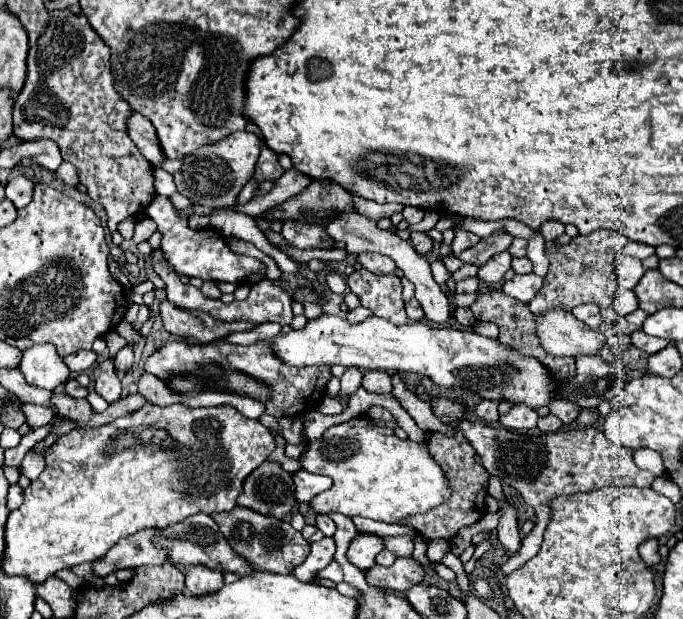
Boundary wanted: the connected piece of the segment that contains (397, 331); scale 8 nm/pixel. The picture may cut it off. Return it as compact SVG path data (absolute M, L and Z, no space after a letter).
M322 314L320 318L308 320L302 330L290 330L288 334L278 334L270 340L266 340L272 352L284 360L288 366L356 366L356 368L366 368L366 370L404 370L404 372L416 372L422 376L428 376L434 384L438 386L464 386L472 392L478 392L486 400L510 400L510 402L524 402L530 408L538 406L548 406L550 396L556 396L556 380L550 378L548 370L534 358L528 358L524 354L518 354L506 346L502 346L496 338L486 338L470 328L436 328L424 322L408 322L404 326L392 326L384 318L370 316L364 322L350 324L348 320L332 314Z

